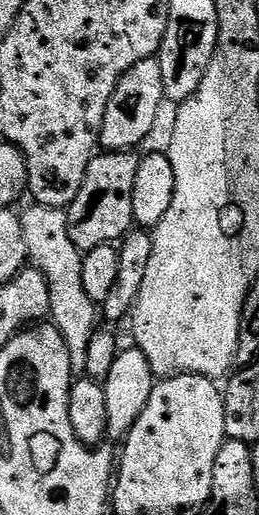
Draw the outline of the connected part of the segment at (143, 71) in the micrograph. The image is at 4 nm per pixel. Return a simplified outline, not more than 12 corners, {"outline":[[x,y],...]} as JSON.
{"outline":[[158,58],[137,61],[109,97],[99,147],[130,151],[165,96]]}

